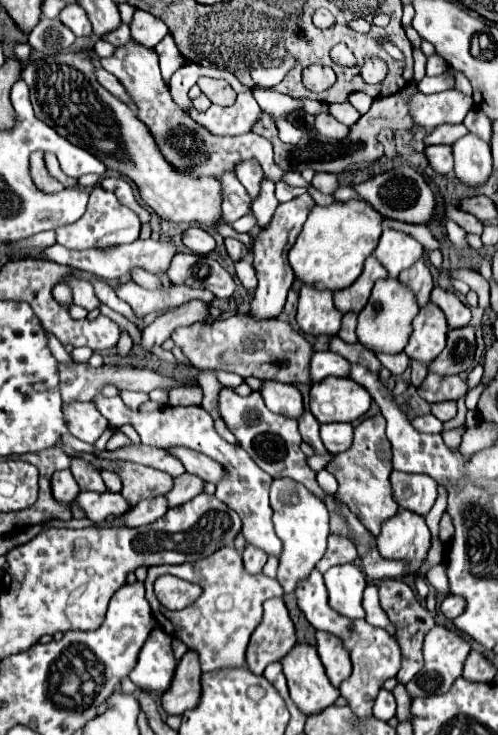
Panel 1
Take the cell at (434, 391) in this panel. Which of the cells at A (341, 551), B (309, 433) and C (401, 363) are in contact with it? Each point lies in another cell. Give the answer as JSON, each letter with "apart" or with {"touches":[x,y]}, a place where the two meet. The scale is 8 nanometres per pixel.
{"A":"apart","B":"apart","C":"apart"}

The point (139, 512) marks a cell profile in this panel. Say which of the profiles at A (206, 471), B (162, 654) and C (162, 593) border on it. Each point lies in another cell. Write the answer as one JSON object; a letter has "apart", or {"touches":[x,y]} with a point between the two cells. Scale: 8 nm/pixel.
{"A":"apart","B":"apart","C":"apart"}

